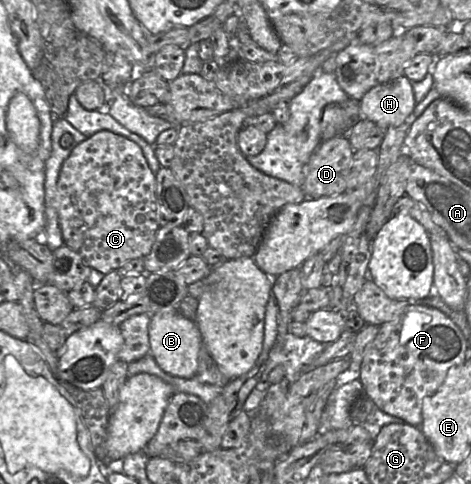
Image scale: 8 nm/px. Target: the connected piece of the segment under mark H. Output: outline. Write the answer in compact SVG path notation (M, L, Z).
M403 75L374 86L359 102L361 116L384 129L401 125L416 105L411 83Z

